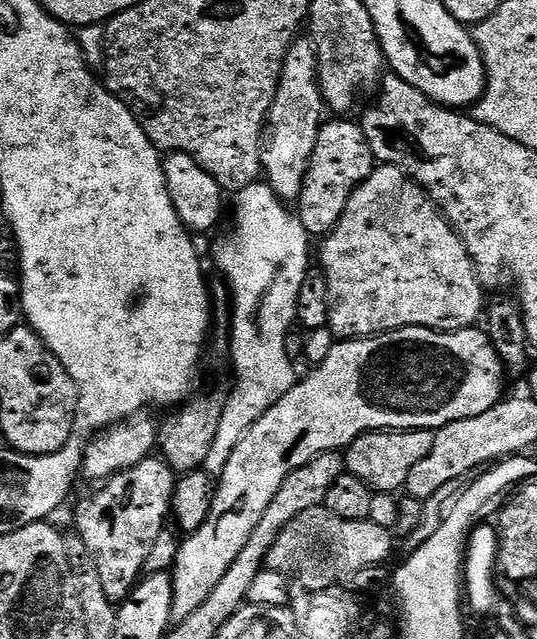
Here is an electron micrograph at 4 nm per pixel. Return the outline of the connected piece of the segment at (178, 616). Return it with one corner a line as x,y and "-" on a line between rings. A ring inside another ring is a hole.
473,326
457,332
435,332
433,328
399,328
381,336
333,343
328,357
305,380
303,377
293,386
273,408
266,410
266,414
246,430
242,442
234,446
230,462
226,462
219,474
210,518
206,518
200,529
181,543
176,563
170,569
174,586
173,621
179,622
194,614
194,610
210,598
214,586
218,586
226,570
230,570
234,558
242,554
242,546
250,542
250,534
254,534
254,526
262,522
262,514
266,514
270,502
274,502
274,494
278,494
282,482
286,482
298,466
306,466
306,462
324,452
347,449
363,432
413,428
439,430
447,424
486,414
486,410
500,403
505,395
504,364
487,331
480,329
479,332
478,329

